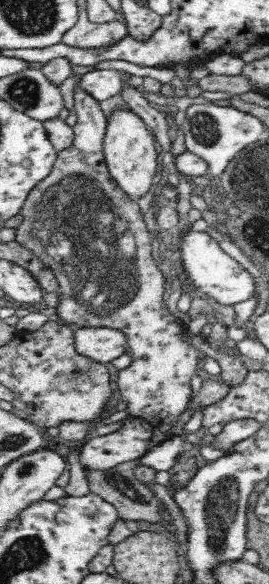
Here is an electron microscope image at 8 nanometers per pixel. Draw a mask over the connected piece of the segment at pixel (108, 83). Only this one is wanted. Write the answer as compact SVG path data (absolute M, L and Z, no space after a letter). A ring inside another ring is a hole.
M91 70L76 80L76 87L89 94L95 101L105 101L117 95L121 87L117 70Z

